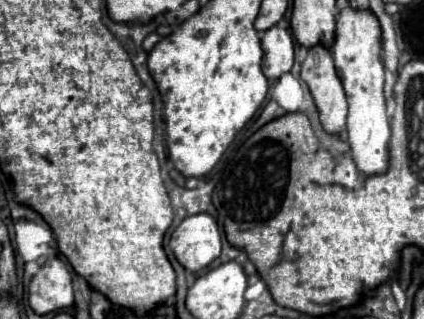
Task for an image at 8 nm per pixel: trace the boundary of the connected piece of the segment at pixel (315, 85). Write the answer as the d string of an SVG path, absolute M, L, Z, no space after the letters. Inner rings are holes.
M324 46L310 48L308 58L302 64L300 78L310 88L310 94L314 98L316 108L318 108L318 116L320 116L320 124L322 124L324 132L326 134L344 134L346 132L346 112L348 112L346 94L344 94L344 88L342 88L340 78L336 76L336 68L334 68L332 56L330 56L330 52Z

